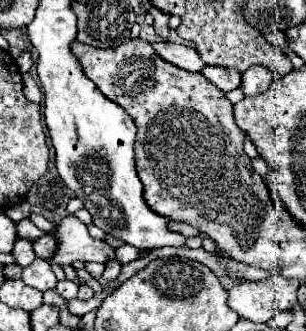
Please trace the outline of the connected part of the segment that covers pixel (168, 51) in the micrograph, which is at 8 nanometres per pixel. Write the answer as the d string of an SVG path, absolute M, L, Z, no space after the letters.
M165 41L165 43L153 43L153 49L167 63L173 63L173 65L187 69L187 71L193 71L193 73L201 71L201 67L205 65L201 61L199 53L193 47L187 47L187 45L177 45L177 43Z

